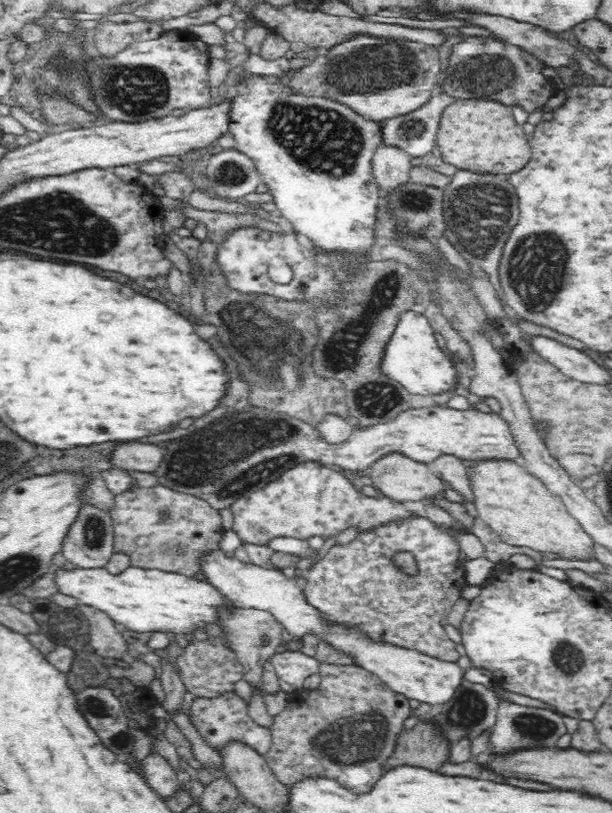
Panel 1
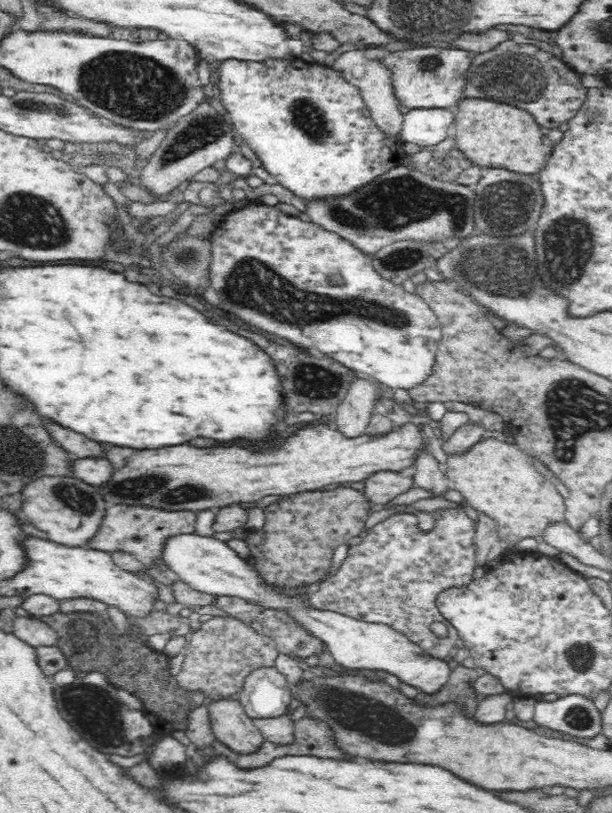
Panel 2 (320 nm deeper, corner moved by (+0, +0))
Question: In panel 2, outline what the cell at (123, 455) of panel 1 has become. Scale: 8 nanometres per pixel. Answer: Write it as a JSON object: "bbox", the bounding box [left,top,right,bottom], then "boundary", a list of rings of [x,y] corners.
{"bbox":[46,424,108,458],"boundary":[[[56,424],[46,426],[49,436],[62,448],[66,449],[74,458],[106,458],[108,444],[98,444],[92,440],[86,440],[84,436],[78,436],[76,432],[66,432],[58,428]]]}

